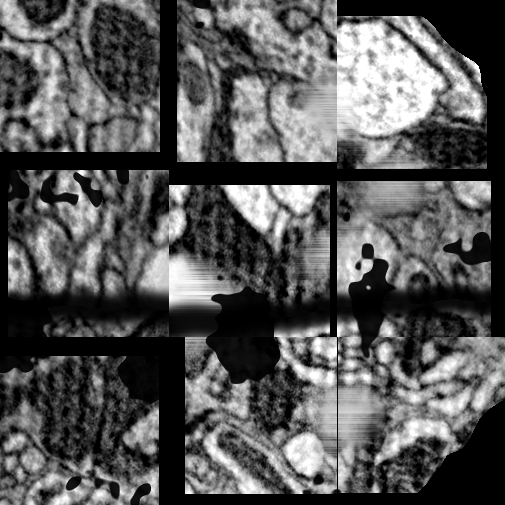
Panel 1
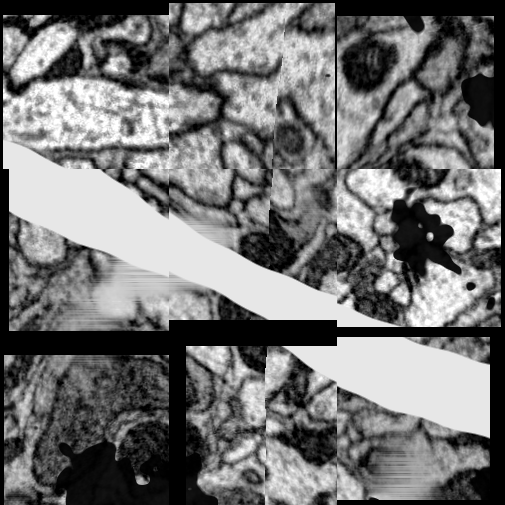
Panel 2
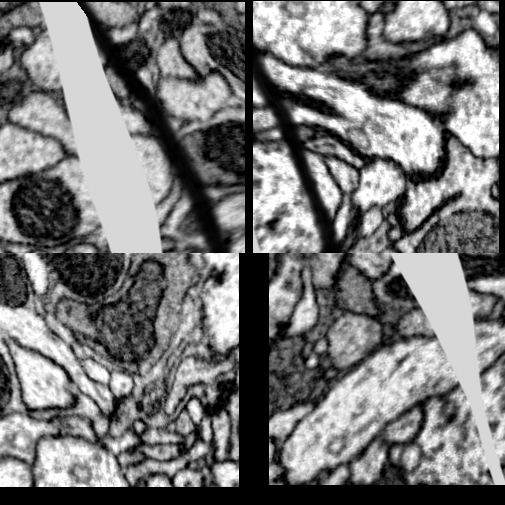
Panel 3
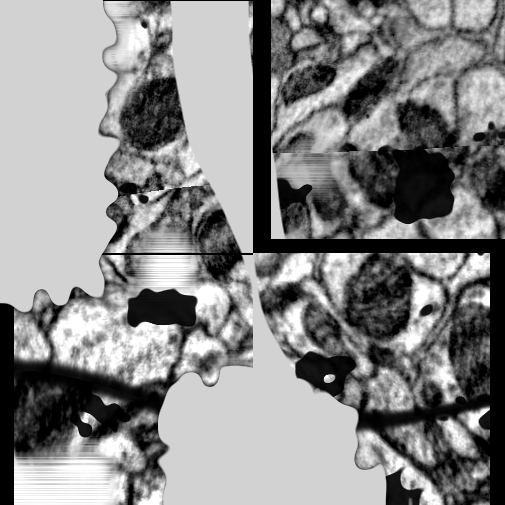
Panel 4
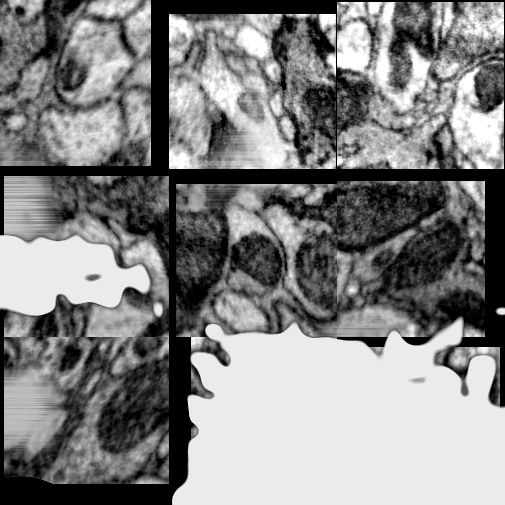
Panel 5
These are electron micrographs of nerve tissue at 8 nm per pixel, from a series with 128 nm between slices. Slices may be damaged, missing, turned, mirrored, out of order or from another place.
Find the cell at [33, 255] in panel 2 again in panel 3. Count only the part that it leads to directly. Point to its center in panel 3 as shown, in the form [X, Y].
[416, 18]

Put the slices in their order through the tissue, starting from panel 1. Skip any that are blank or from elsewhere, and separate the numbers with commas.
1, 5, 4, 3, 2

